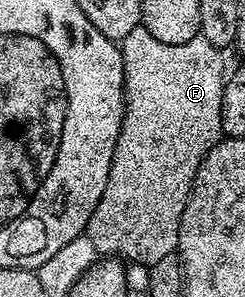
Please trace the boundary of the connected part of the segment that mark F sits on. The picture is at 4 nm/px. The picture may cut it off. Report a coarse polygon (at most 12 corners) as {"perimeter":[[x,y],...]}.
{"perimeter":[[200,36],[121,40],[123,123],[85,233],[150,268],[178,251],[224,137]]}

